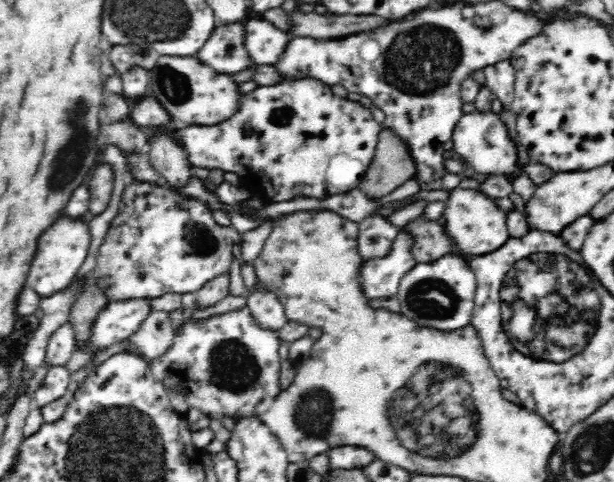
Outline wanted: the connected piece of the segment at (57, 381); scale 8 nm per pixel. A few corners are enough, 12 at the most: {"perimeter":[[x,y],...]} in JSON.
{"perimeter":[[49,366],[34,391],[33,406],[41,408],[67,396],[70,372]]}

